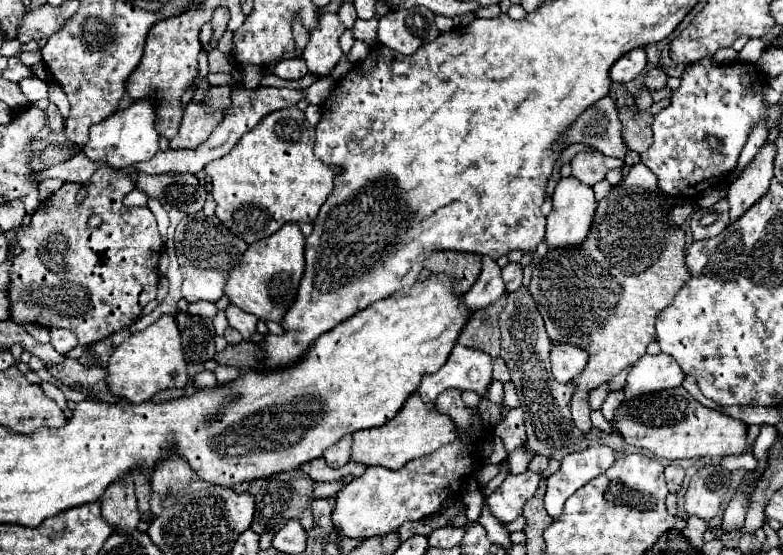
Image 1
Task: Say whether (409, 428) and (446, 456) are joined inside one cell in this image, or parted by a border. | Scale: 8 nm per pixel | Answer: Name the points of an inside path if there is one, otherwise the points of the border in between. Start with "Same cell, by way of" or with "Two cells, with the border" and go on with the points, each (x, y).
Two cells, with the border (367, 466), (381, 466), (394, 470), (401, 469), (405, 463), (435, 454), (435, 451), (454, 443), (459, 438)

